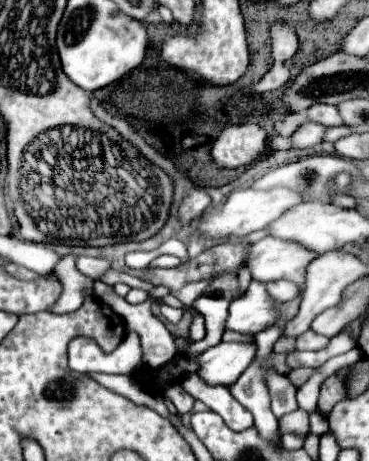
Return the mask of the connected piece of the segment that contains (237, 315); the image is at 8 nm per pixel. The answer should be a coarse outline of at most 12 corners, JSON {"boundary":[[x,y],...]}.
{"boundary":[[252,281],[228,309],[226,329],[256,335],[280,317],[264,283]]}

